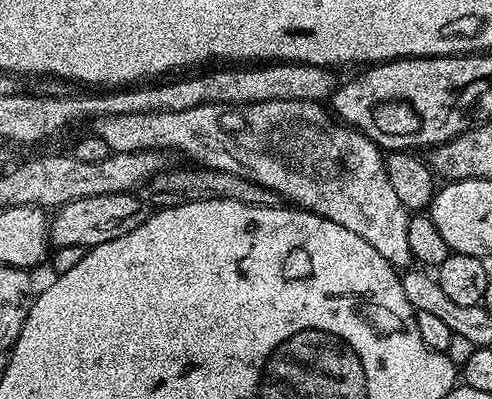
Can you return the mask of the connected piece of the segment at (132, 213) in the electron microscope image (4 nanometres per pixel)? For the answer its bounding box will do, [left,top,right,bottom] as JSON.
[50,191,153,248]

